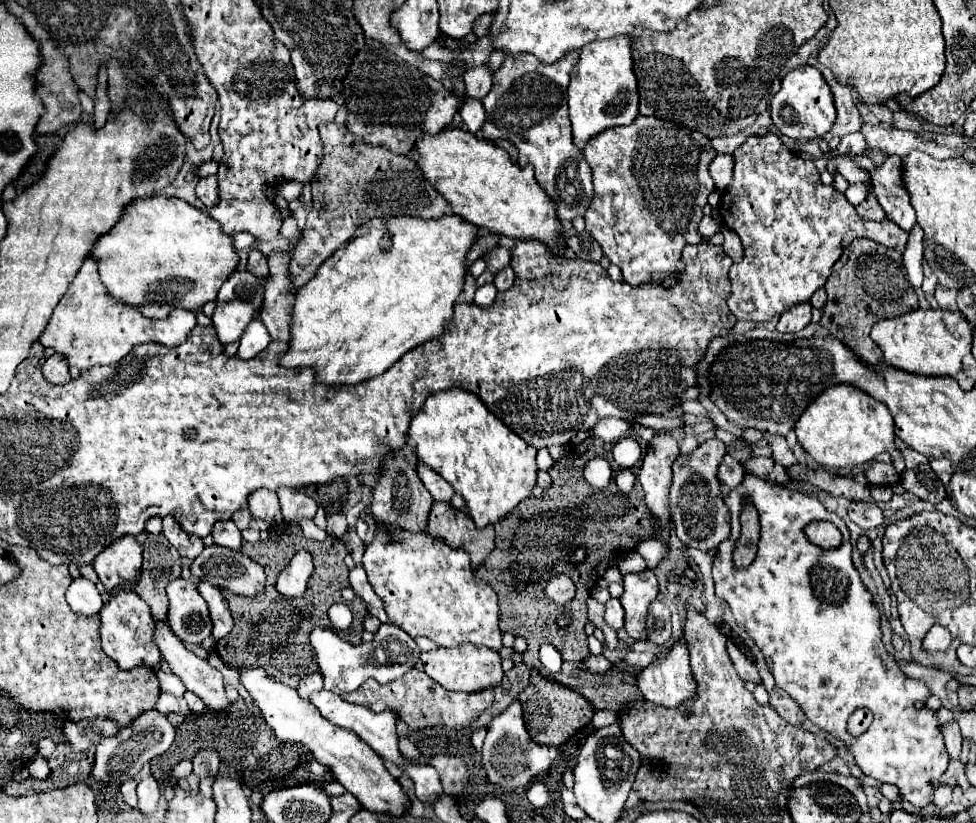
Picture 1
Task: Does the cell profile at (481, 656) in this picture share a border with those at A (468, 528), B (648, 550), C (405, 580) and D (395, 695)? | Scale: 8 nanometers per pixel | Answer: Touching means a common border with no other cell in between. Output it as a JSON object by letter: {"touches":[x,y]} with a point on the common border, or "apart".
{"A":"apart","B":"apart","C":{"touches":[472,644]},"D":{"touches":[450,690]}}

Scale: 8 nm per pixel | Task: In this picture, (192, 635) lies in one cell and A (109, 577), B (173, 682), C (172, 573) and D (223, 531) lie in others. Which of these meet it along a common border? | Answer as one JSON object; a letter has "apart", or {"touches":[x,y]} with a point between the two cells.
{"A":"apart","B":"apart","C":{"touches":[167,596]},"D":"apart"}

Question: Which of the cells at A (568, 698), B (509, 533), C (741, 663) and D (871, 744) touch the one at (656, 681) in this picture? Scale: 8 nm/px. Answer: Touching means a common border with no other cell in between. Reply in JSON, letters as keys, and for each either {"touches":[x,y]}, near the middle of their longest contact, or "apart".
{"A":"apart","B":{"touches":[638,687]},"C":"apart","D":"apart"}

